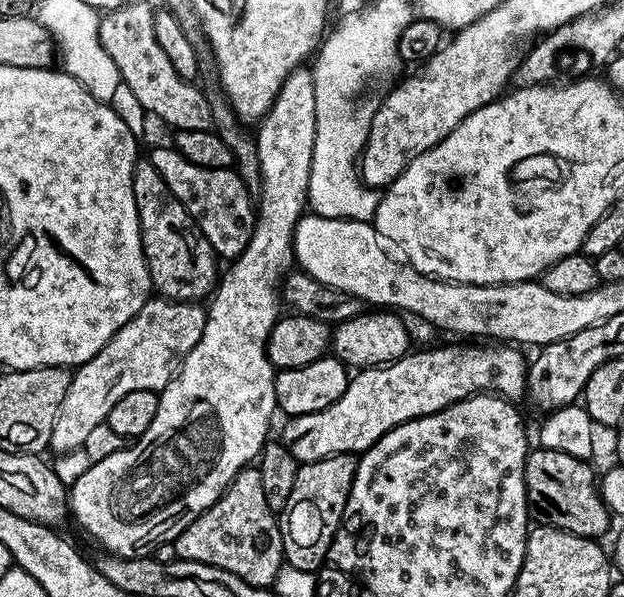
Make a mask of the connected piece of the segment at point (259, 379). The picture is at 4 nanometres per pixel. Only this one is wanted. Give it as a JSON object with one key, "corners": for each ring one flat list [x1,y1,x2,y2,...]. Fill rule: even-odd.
{"corners":[[299,69,290,74,259,127,262,128,257,128,256,136,262,193,256,207,254,232,244,253,227,266,230,267,227,271,225,268,209,300,200,341,181,360,174,378,159,394,156,417,140,436,146,452,135,461,134,467,130,467,129,450,112,453,104,461,91,463,88,473,68,487,68,511,72,519,74,515,75,521,103,547,103,552,119,555,121,559,145,559,153,556,160,544,173,543,177,535,184,533,200,513,226,492,244,468,261,456,268,442,270,418,276,415,276,368,266,352,266,342,280,318,278,303,284,276,296,263,294,230,308,207,306,194,316,137,316,89,309,70]]}

